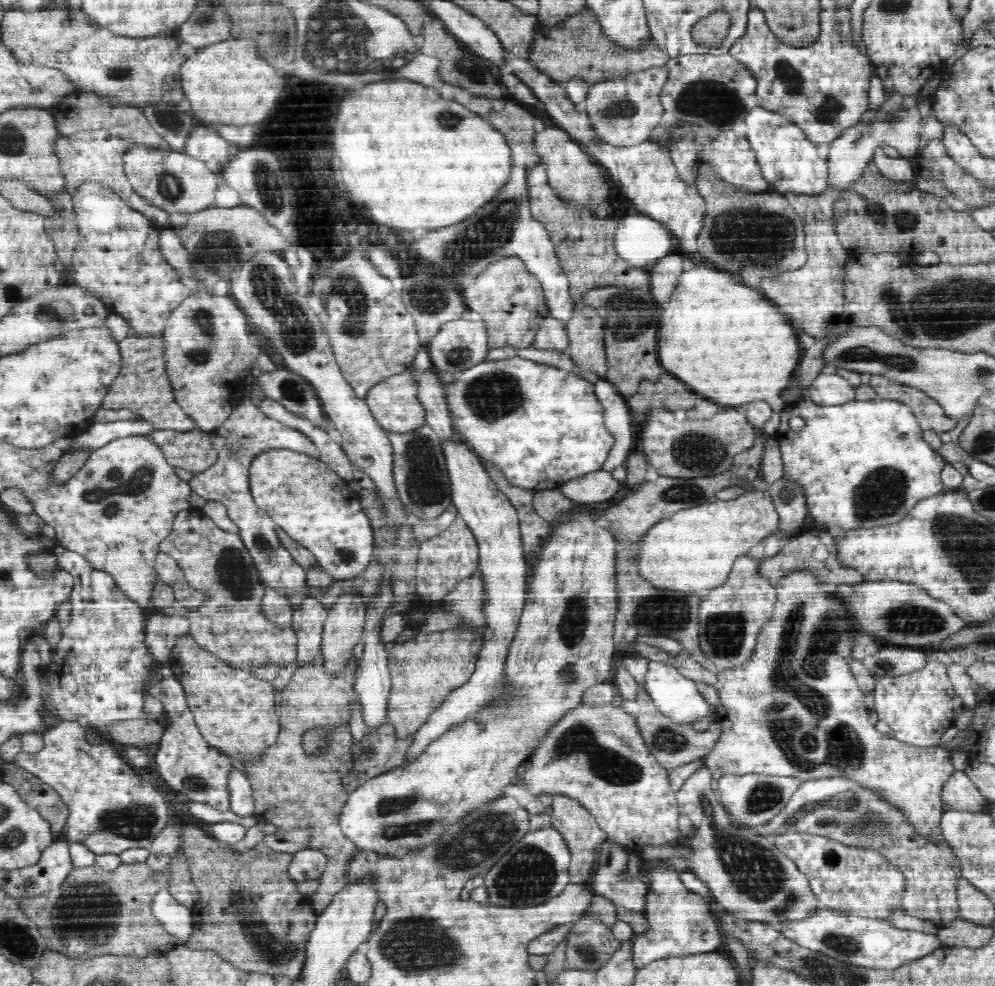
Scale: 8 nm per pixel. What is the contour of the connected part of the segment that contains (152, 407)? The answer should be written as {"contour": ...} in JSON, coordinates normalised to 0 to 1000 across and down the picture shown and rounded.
{"contour":[[[132,338],[126,345],[121,346],[124,356],[125,372],[116,389],[109,398],[103,413],[131,414],[141,418],[143,424],[149,425],[160,435],[177,435],[190,437],[199,435],[199,427],[185,418],[176,406],[176,395],[169,380],[167,345],[161,341],[141,341]]]}

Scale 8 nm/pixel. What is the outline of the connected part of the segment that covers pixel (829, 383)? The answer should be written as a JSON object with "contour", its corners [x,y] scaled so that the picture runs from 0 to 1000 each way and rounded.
{"contour":[[[826,377],[818,385],[812,405],[825,411],[843,411],[860,406],[860,394],[851,383]]]}

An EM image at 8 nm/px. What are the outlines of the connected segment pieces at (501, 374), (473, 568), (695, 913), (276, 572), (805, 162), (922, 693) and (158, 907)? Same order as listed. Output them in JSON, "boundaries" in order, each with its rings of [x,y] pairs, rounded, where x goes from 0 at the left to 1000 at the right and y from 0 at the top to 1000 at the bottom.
{"boundaries":[[[[525,361],[486,365],[478,371],[458,376],[454,387],[445,390],[449,415],[460,446],[485,472],[502,477],[508,488],[527,497],[562,496],[569,488],[607,476],[619,441],[609,431],[609,414],[601,405],[598,389],[584,376],[538,367]]],[[[460,523],[436,546],[421,551],[417,569],[418,605],[440,609],[442,604],[456,598],[462,589],[468,589],[480,580],[481,554],[470,530]]],[[[645,869],[643,889],[647,889],[652,899],[651,917],[647,928],[653,934],[650,947],[640,948],[633,957],[635,976],[642,983],[652,976],[693,967],[711,967],[722,965],[726,957],[726,948],[722,935],[718,935],[718,927],[714,927],[714,913],[702,904],[691,901],[682,880],[668,872],[654,872]]],[[[246,403],[245,408],[234,416],[231,424],[211,439],[215,441],[215,450],[221,455],[221,463],[218,471],[208,479],[195,481],[190,490],[192,497],[208,508],[217,506],[227,512],[231,525],[239,531],[239,541],[247,557],[251,559],[267,594],[306,596],[307,576],[282,553],[275,540],[276,529],[254,506],[250,494],[250,475],[253,465],[270,454],[287,453],[316,465],[321,465],[321,454],[304,437],[265,422],[252,408],[252,403]]],[[[762,108],[749,118],[750,142],[756,156],[760,160],[764,178],[768,181],[772,189],[772,196],[804,198],[822,198],[831,192],[831,168],[826,160],[820,156],[821,149],[814,146],[805,132],[796,124],[790,123],[787,118],[780,120],[783,116],[768,112]]],[[[939,665],[929,677],[919,682],[902,685],[888,685],[881,691],[877,702],[882,730],[888,730],[894,736],[893,745],[903,751],[922,758],[938,758],[945,755],[948,742],[960,736],[963,728],[974,720],[969,708],[961,702],[955,688],[951,684],[951,669]]],[[[163,903],[157,907],[153,925],[167,938],[167,942],[177,947],[180,952],[180,958],[185,958],[191,949],[194,933],[192,930],[192,921],[180,916],[173,906]]]]}

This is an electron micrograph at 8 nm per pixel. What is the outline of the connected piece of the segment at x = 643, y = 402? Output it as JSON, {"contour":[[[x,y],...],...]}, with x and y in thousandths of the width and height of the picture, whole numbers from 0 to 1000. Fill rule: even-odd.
{"contour":[[[667,376],[659,386],[645,382],[639,400],[630,404],[630,410],[637,424],[638,443],[642,439],[643,430],[649,420],[663,409],[676,417],[685,419],[699,410],[699,400],[695,400],[689,387],[682,385],[673,376]]]}

